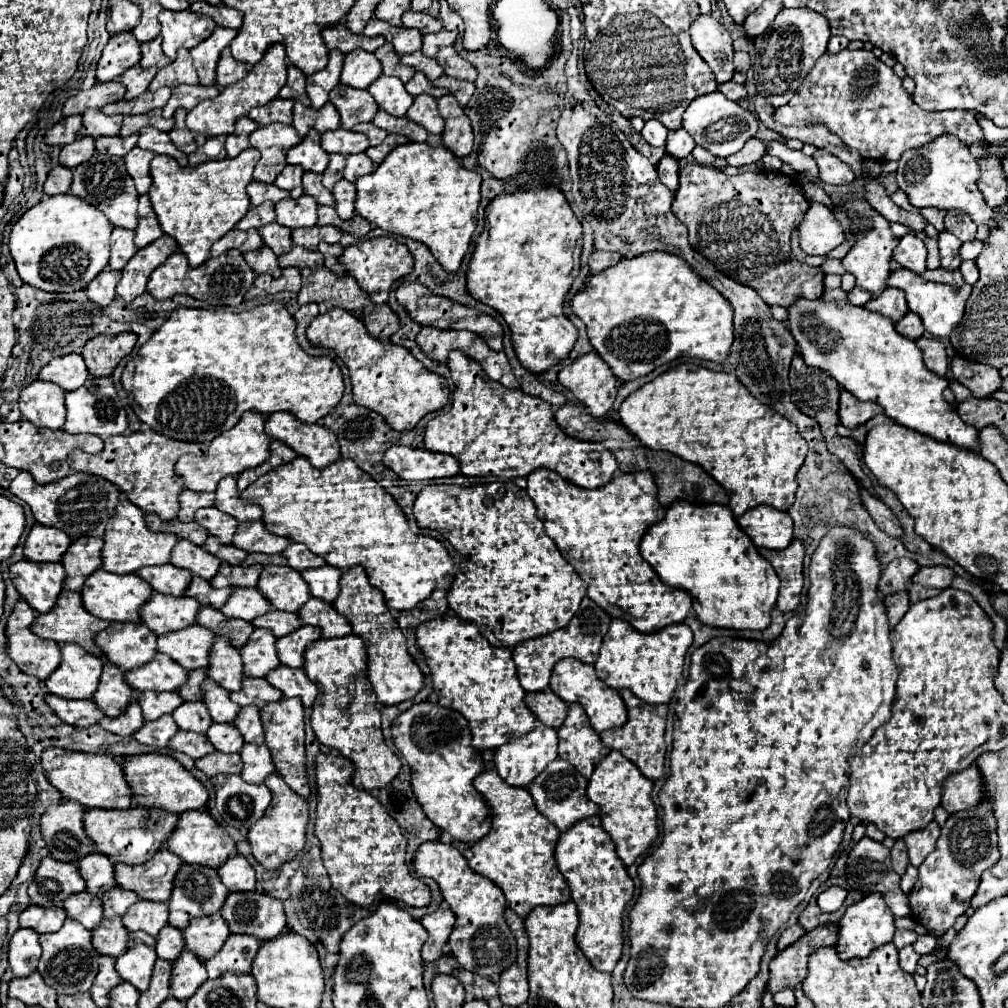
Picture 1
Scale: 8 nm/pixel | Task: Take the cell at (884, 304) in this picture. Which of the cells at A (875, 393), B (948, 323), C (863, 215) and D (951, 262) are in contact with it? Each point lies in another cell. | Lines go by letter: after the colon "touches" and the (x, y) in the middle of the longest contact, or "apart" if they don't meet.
A: touches (879, 313)
B: touches (904, 293)
C: touches (880, 294)
D: apart

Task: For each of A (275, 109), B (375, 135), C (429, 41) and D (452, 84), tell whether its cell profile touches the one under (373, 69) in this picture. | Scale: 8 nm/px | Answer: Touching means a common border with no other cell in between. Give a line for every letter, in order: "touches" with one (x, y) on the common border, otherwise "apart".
A: apart
B: apart
C: apart
D: apart

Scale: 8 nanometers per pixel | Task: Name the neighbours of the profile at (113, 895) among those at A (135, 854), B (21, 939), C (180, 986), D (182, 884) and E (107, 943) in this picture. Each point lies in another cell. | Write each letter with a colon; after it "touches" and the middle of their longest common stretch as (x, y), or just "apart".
A: apart
B: apart
C: apart
D: apart
E: touches (112, 917)

